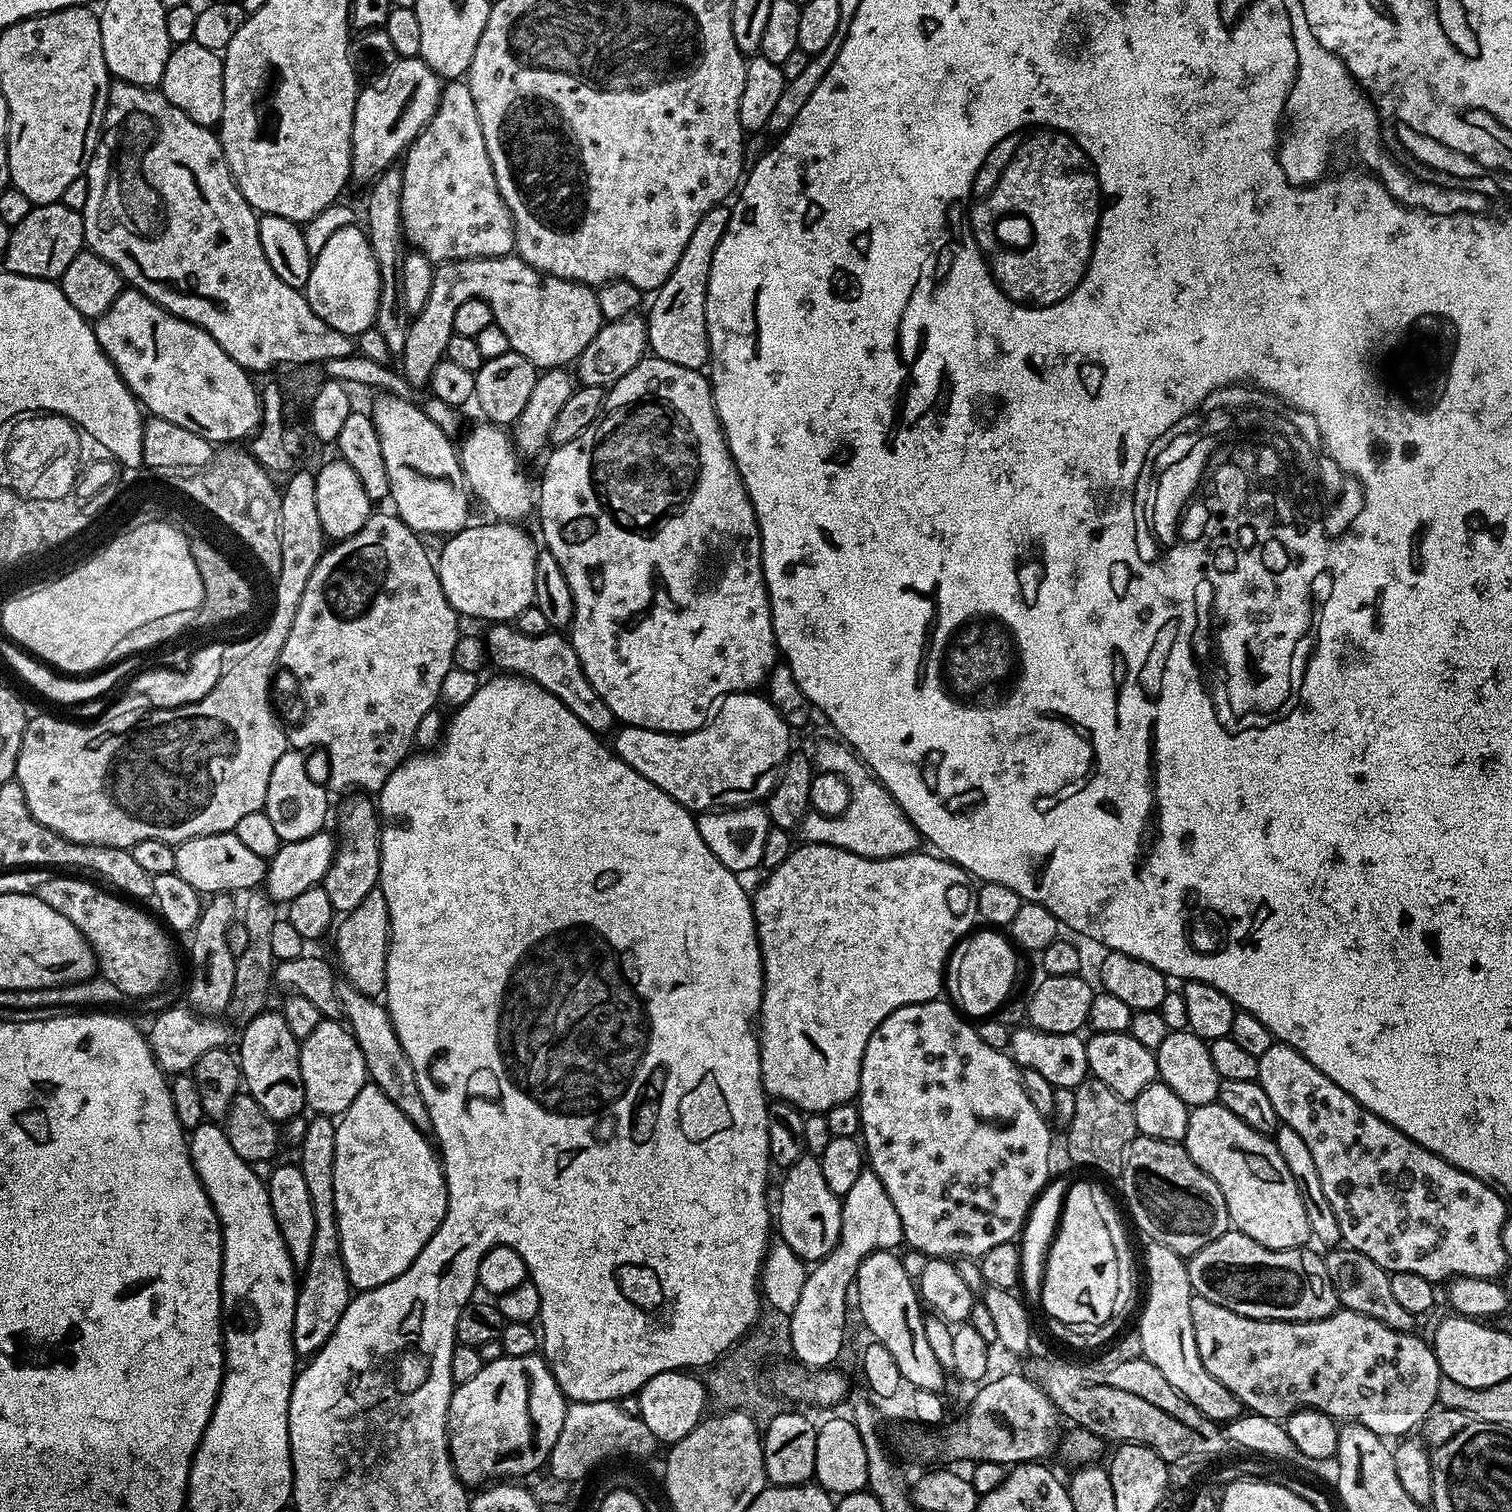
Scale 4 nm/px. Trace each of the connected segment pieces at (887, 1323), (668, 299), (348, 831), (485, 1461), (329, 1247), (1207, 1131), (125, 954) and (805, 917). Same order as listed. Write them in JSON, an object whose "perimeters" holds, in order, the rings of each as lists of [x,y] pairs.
{"perimeters":[[[[895,1251],[871,1252],[864,1259],[856,1275],[854,1304],[855,1300],[860,1307],[860,1316],[872,1335],[869,1337],[875,1343],[886,1346],[890,1354],[894,1354],[901,1381],[912,1388],[943,1393],[946,1371],[938,1364],[938,1359],[934,1358],[934,1353],[926,1342],[926,1312],[922,1307],[917,1285],[907,1276],[901,1257]]],[[[728,206],[706,210],[706,214],[702,214],[702,222],[694,226],[694,234],[690,234],[690,242],[686,242],[682,258],[678,258],[678,266],[674,266],[661,288],[655,289],[653,296],[656,297],[652,300],[652,309],[646,313],[647,347],[655,359],[697,370],[703,369],[709,363],[706,298],[710,266],[714,250],[718,242],[722,242],[722,234],[731,217],[732,208]]],[[[355,794],[356,796],[348,796],[345,798],[344,801],[341,802],[340,804],[340,813],[337,814],[336,816],[336,828],[338,831],[340,831],[340,840],[338,836],[338,843],[335,845],[334,848],[334,855],[332,857],[332,864],[331,866],[328,867],[328,873],[325,874],[323,881],[322,881],[322,886],[326,890],[326,898],[330,898],[330,906],[332,907],[333,913],[336,914],[347,914],[349,912],[353,912],[356,907],[361,905],[362,903],[362,898],[366,898],[366,894],[370,894],[370,890],[374,890],[375,888],[378,887],[379,882],[380,882],[380,818],[378,815],[378,808],[375,803],[372,804],[367,795],[364,794]]],[[[533,1354],[530,1356],[505,1356],[504,1355],[498,1358],[496,1362],[490,1362],[489,1364],[485,1364],[482,1370],[478,1370],[478,1375],[476,1375],[475,1378],[470,1378],[470,1382],[466,1382],[465,1384],[455,1385],[455,1387],[453,1387],[453,1390],[452,1390],[452,1397],[450,1398],[450,1410],[448,1411],[448,1453],[452,1455],[452,1466],[456,1470],[456,1476],[457,1478],[459,1478],[460,1483],[465,1486],[471,1486],[471,1484],[480,1484],[476,1486],[484,1486],[484,1485],[487,1485],[489,1482],[499,1481],[501,1478],[524,1478],[520,1476],[526,1475],[527,1472],[534,1471],[535,1468],[543,1469],[545,1465],[547,1465],[548,1458],[551,1454],[551,1450],[554,1449],[554,1444],[558,1440],[558,1434],[560,1434],[562,1431],[565,1407],[566,1407],[565,1394],[563,1390],[561,1390],[561,1388],[558,1386],[558,1382],[554,1378],[554,1374],[552,1373],[552,1371],[548,1369],[547,1360],[545,1360],[543,1355],[540,1355],[540,1354]]],[[[313,1115],[306,1126],[306,1138],[298,1146],[300,1160],[298,1167],[302,1170],[302,1178],[306,1178],[306,1187],[310,1190],[310,1206],[314,1206],[314,1246],[310,1250],[310,1262],[302,1269],[302,1279],[298,1284],[296,1305],[294,1306],[294,1326],[292,1327],[292,1348],[297,1357],[311,1358],[320,1351],[320,1347],[334,1334],[334,1326],[338,1326],[338,1318],[346,1310],[348,1301],[354,1295],[354,1289],[348,1283],[346,1266],[342,1262],[340,1235],[336,1221],[336,1203],[334,1202],[334,1138],[336,1124],[333,1117]]],[[[1217,1102],[1189,1111],[1182,1143],[1192,1161],[1218,1182],[1218,1190],[1222,1190],[1226,1198],[1228,1219],[1235,1231],[1273,1250],[1303,1248],[1309,1243],[1312,1231],[1306,1218],[1306,1206],[1302,1206],[1302,1194],[1298,1194],[1294,1177],[1286,1170],[1282,1154],[1278,1154],[1275,1139],[1258,1134],[1246,1126],[1242,1118]]],[[[120,896],[116,904],[84,904],[88,912],[80,908],[84,920],[76,920],[74,926],[93,948],[102,976],[104,974],[118,991],[128,996],[148,996],[167,980],[174,966],[174,954],[164,936],[165,929],[128,904],[131,903]]],[[[809,844],[793,847],[791,854],[782,866],[767,873],[764,885],[751,897],[752,913],[756,919],[756,937],[760,943],[760,957],[764,963],[764,997],[760,1003],[758,1035],[760,1038],[760,1073],[765,1093],[769,1097],[784,1100],[799,1108],[804,1114],[823,1114],[834,1106],[855,1101],[860,1090],[862,1058],[866,1054],[866,1042],[870,1034],[882,1026],[882,1022],[894,1010],[911,1004],[921,1004],[937,999],[946,984],[946,965],[952,948],[959,940],[973,931],[977,923],[976,894],[973,881],[967,872],[951,860],[939,854],[927,856],[924,850],[895,856],[889,860],[875,860],[835,848],[829,844]]]]}

